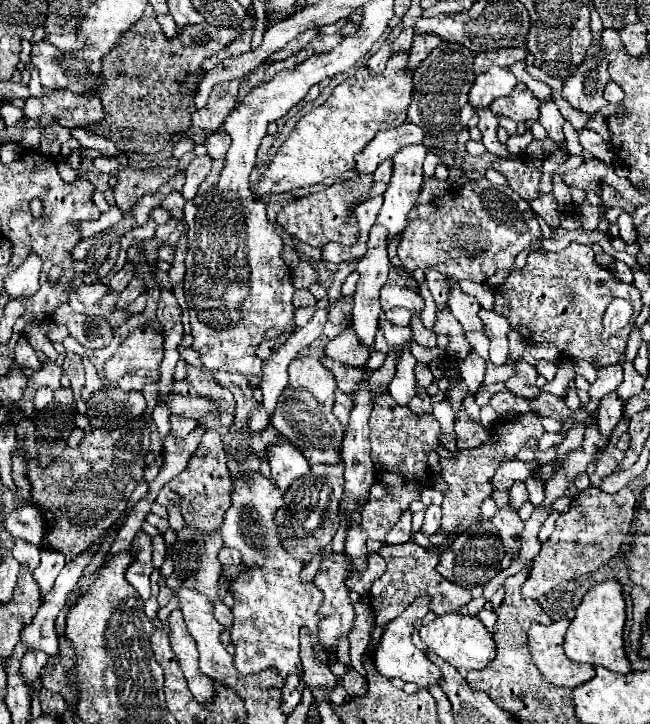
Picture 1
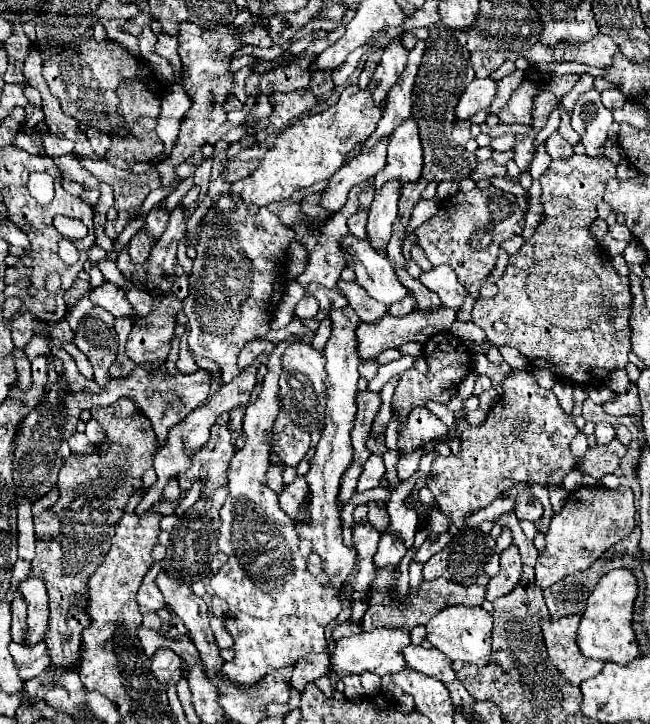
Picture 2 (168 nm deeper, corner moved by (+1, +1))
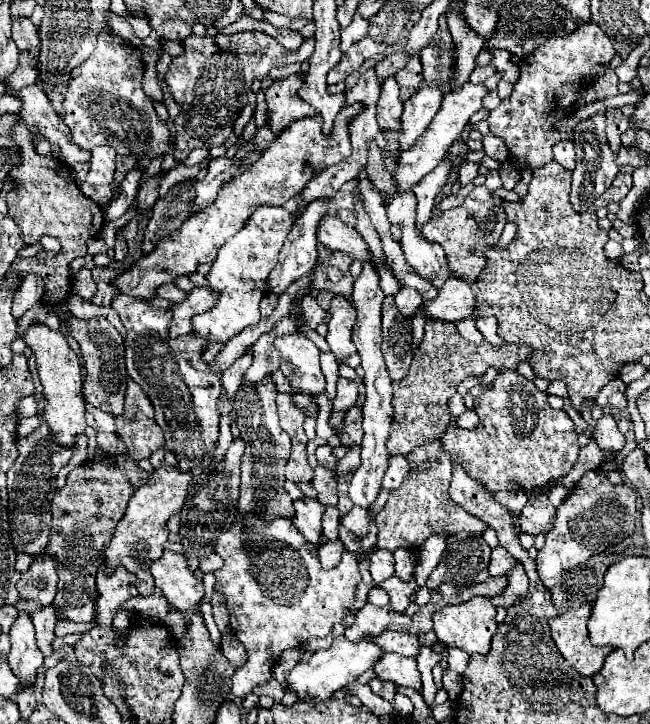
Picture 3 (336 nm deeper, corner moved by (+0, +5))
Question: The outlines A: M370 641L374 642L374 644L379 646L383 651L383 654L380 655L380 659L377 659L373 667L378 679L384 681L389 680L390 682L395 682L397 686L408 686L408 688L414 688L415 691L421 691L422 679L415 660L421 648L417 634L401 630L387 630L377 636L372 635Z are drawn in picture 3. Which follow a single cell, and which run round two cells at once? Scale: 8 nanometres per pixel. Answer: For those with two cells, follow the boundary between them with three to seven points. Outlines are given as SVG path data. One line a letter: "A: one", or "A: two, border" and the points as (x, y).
A: two, border (383, 652), (395, 652), (414, 658)

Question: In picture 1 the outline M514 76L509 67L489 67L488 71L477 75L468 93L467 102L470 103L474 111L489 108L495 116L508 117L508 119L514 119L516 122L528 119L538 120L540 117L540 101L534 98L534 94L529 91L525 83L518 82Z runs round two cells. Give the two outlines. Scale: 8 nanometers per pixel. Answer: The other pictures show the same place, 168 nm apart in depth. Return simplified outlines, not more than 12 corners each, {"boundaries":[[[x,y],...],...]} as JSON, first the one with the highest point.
{"boundaries":[[[492,66],[477,75],[468,93],[474,111],[514,90],[509,67]],[[525,83],[495,99],[495,116],[516,122],[540,117],[540,101]]]}

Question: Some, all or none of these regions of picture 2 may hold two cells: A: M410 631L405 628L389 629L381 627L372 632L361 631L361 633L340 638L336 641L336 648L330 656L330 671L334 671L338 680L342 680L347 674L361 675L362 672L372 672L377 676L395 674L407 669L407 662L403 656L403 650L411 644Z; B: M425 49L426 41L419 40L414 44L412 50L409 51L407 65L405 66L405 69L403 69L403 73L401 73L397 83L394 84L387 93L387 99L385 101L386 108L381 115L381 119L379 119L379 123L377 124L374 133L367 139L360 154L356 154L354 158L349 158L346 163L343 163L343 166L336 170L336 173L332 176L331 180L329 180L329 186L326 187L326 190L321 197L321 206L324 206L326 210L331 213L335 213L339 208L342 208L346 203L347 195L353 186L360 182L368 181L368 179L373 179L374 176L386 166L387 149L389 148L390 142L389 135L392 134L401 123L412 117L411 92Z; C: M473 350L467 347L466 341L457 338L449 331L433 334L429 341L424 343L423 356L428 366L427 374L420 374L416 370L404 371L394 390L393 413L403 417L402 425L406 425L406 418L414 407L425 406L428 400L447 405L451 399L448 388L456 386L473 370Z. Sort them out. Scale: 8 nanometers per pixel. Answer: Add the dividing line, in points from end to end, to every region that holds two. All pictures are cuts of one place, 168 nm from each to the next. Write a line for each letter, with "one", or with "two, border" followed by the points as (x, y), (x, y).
A: one
B: two, border (388, 136), (381, 137), (372, 146), (364, 147)
C: one

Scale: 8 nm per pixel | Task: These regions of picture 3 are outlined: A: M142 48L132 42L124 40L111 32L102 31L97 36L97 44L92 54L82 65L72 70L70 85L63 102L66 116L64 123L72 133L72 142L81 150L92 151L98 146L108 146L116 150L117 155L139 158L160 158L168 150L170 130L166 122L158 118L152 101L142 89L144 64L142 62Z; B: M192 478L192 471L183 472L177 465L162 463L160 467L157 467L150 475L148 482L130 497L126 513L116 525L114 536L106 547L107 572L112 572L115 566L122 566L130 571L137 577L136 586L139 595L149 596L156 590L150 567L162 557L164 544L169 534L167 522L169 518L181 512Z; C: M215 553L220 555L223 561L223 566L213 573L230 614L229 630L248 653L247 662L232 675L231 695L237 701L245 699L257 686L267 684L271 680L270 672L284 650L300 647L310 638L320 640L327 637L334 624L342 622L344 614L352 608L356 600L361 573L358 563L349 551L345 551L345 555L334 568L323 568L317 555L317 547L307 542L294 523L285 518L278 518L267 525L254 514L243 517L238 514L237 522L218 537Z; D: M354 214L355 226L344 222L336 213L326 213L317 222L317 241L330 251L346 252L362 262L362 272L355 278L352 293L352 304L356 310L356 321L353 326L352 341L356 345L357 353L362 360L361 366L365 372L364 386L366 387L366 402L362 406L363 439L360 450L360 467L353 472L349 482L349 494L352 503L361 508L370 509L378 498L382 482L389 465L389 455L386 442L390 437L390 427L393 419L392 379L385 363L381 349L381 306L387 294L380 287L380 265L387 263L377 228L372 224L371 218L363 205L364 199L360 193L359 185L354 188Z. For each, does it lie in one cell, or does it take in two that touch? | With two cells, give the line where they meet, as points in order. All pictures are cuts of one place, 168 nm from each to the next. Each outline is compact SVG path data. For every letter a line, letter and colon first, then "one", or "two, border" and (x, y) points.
A: one
B: one
C: one
D: two, border (355, 226), (356, 232), (367, 246), (369, 255), (368, 258), (360, 260)

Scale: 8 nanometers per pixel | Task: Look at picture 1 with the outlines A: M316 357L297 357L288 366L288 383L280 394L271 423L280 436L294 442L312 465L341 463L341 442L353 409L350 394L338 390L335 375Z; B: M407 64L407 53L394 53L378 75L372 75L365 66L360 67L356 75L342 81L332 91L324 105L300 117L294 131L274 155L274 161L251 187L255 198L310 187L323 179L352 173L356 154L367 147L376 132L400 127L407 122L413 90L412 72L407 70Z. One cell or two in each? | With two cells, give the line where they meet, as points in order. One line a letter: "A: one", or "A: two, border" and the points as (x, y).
A: two, border (337, 389), (333, 393), (331, 411), (339, 421), (343, 432)
B: one

